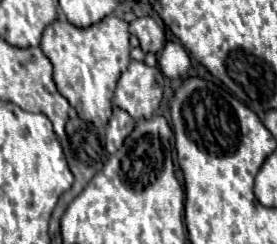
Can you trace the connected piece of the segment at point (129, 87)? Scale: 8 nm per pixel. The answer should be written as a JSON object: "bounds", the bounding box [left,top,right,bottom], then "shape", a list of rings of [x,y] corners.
{"bounds":[112,61,164,121],"shape":[[[132,61],[118,79],[112,103],[130,113],[134,121],[152,117],[160,107],[164,89],[164,75],[156,67]]]}

